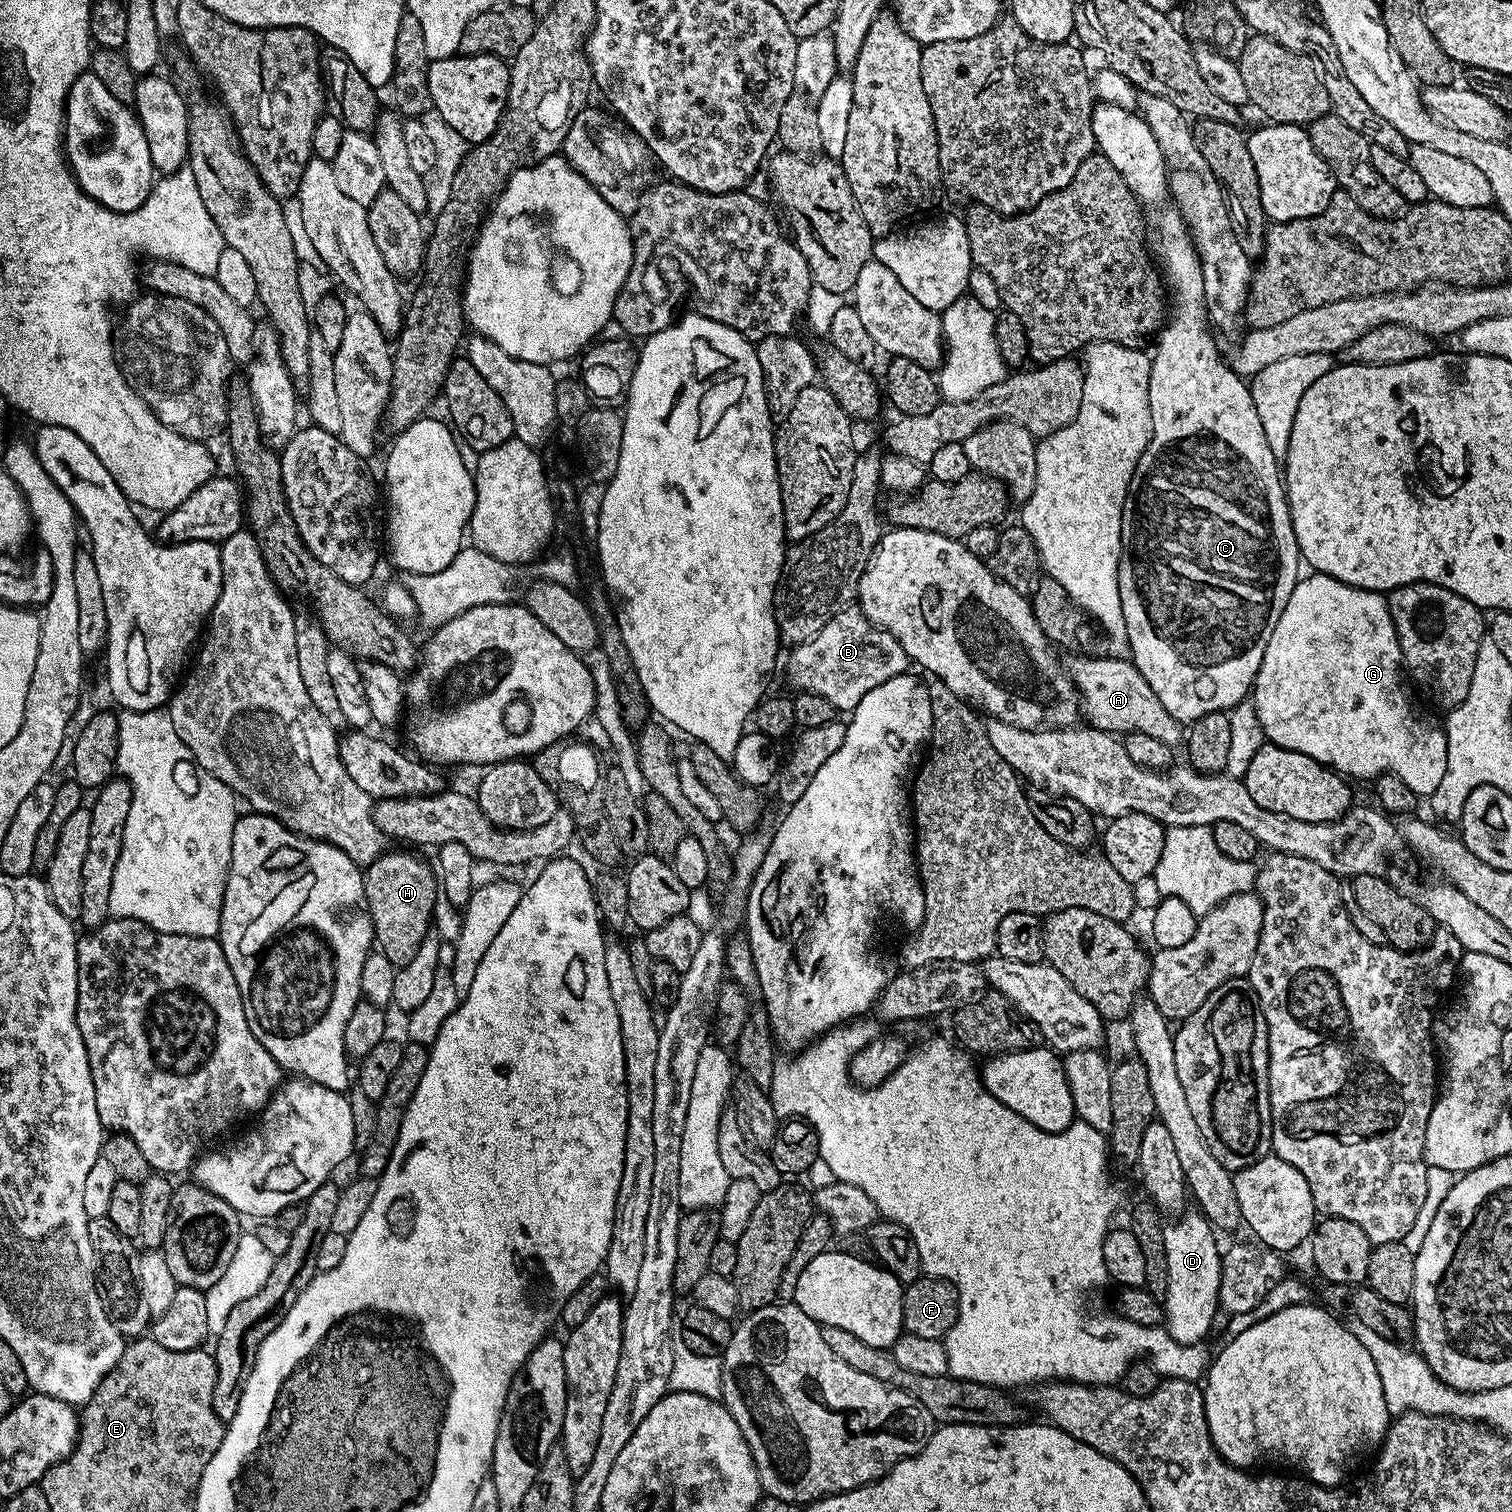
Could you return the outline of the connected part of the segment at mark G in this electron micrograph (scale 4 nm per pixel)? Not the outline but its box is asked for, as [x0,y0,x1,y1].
[1250,574,1447,798]

